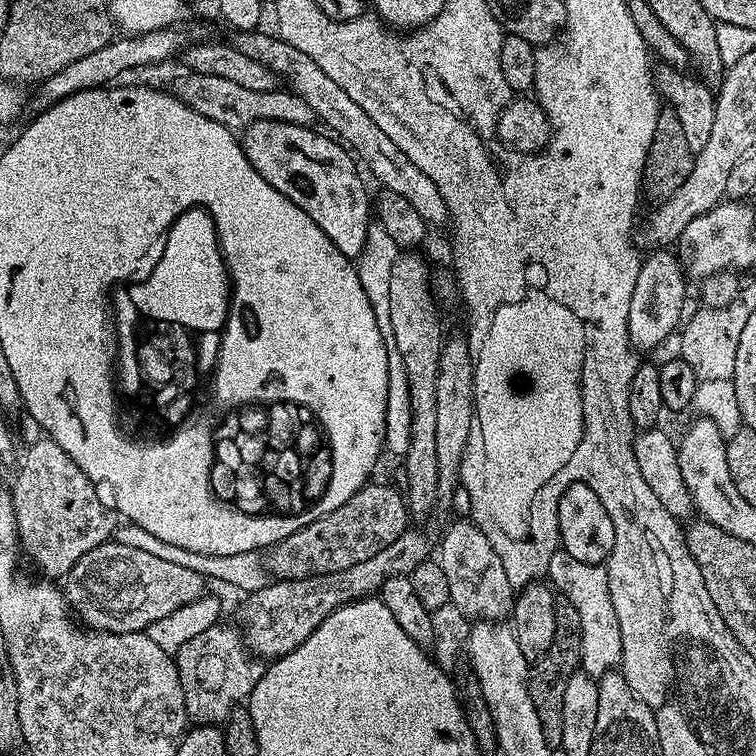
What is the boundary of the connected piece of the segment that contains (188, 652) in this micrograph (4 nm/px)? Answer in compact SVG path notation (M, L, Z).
M217 622L202 634L194 634L190 642L182 642L174 652L186 714L196 726L223 725L234 709L247 701L266 667L263 659L254 658L248 651L243 635L235 627L223 628L222 624Z

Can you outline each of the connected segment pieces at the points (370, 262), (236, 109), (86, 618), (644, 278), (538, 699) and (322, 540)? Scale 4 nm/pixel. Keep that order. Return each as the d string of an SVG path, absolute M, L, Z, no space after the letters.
M372 222L366 230L366 246L362 246L362 254L355 261L355 265L358 278L362 282L362 290L366 290L366 298L370 298L370 306L376 315L382 342L388 347L388 397L383 430L384 442L387 451L403 454L410 446L414 417L406 370L400 364L398 346L394 346L394 330L390 330L390 270L396 261L397 252L396 245L386 239L383 226L378 222Z
M188 72L176 80L174 95L190 110L198 110L202 118L210 118L210 122L218 122L233 130L243 130L259 120L274 122L290 122L291 124L311 125L314 117L310 106L302 102L291 90L277 86L274 90L245 90L227 78L218 78L215 74L198 74Z
M109 542L98 546L94 550L90 550L90 554L82 554L82 558L78 558L78 562L74 562L74 566L68 572L67 576L63 577L62 591L65 600L68 601L69 609L75 613L79 623L83 625L83 627L93 632L142 632L148 629L154 622L158 622L170 614L191 609L193 605L195 605L192 603L203 594L204 584L206 584L205 577L194 570L190 570L190 566L178 566L175 562L165 562L162 558L157 558L154 554L147 553L146 550L138 550L138 546L126 546L119 542Z
M656 250L643 257L638 270L638 282L634 282L634 294L630 294L630 318L628 319L628 342L637 353L644 354L656 348L672 331L682 324L684 295L688 288L684 268L679 259L668 250Z
M564 602L559 605L556 613L554 642L550 642L550 650L546 650L546 654L542 654L539 660L531 665L528 673L530 702L534 702L534 710L538 710L538 722L542 722L542 735L554 750L559 749L562 742L562 697L566 694L566 682L570 682L570 678L580 667L578 611L571 604Z
M369 482L363 488L359 488L347 502L342 502L338 510L334 510L325 516L319 516L314 522L310 522L305 528L299 528L290 538L282 538L275 548L271 549L272 564L270 560L270 572L276 580L308 580L311 576L325 576L338 570L346 570L358 562L366 562L366 558L374 558L378 550L386 550L394 538L398 538L410 527L408 506L403 495L400 496L388 484L375 484Z

